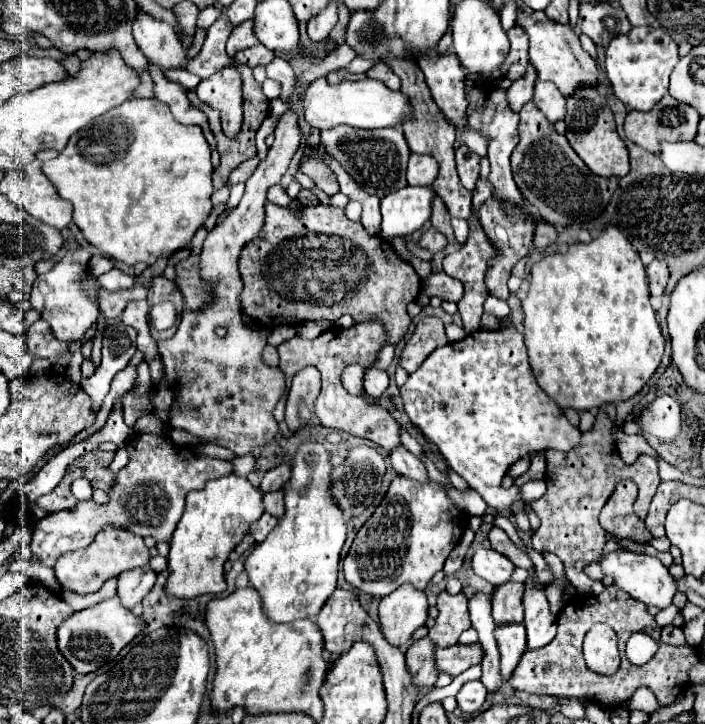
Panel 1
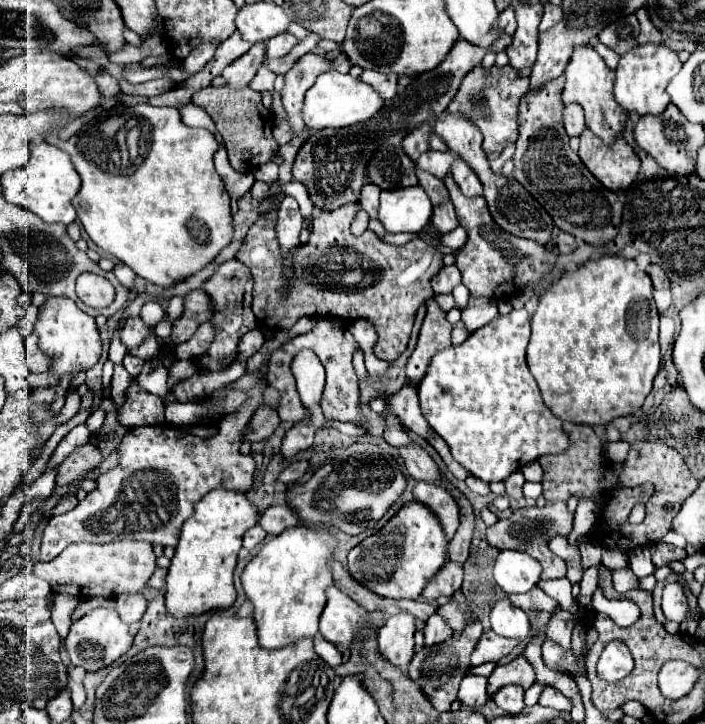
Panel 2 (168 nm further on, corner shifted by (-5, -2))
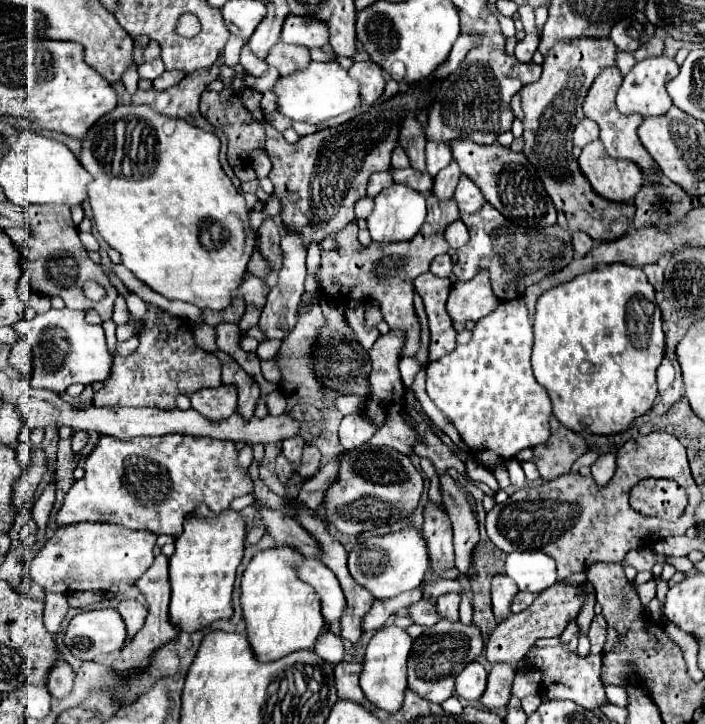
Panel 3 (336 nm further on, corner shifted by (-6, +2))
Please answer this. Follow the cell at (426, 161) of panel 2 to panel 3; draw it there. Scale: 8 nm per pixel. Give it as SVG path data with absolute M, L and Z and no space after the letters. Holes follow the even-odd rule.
M438 141L426 143L426 169L430 175L436 175L440 169L448 167L450 161L452 161L452 151L448 143L438 143Z

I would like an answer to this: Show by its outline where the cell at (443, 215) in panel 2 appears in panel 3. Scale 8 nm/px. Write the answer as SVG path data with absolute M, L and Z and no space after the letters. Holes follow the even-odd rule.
M452 161L446 169L442 169L436 179L434 179L434 187L432 187L432 193L438 195L438 199L450 199L454 195L454 189L458 185L458 179L460 179L460 167L456 161Z

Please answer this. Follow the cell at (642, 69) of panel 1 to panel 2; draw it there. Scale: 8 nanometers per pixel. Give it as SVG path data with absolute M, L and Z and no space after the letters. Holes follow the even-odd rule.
M645 43L629 49L625 55L621 55L619 65L615 69L615 99L617 103L637 115L659 115L669 105L669 95L665 87L669 81L679 73L681 61L673 49L669 49L665 43Z

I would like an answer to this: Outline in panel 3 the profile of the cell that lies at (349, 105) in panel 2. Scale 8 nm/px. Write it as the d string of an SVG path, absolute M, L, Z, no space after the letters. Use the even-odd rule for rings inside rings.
M310 61L308 67L296 69L288 77L280 77L272 91L278 97L276 103L282 115L290 117L292 121L306 121L314 125L338 117L360 103L358 83L354 83L354 79L350 79L350 75L336 61L326 61L326 63Z

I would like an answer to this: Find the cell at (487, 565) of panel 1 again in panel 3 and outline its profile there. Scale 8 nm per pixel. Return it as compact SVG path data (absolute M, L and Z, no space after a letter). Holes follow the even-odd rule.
M514 551L506 559L504 573L512 577L520 591L542 593L556 583L556 563L542 551Z

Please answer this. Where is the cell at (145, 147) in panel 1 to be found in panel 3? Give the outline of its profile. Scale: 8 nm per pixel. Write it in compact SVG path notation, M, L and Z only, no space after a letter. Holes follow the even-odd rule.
M118 105L114 111L104 115L88 131L88 137L82 145L84 145L84 149L82 149L82 155L80 155L80 163L94 177L94 183L90 183L90 187L88 187L88 199L90 199L92 213L94 213L94 225L98 227L98 233L106 239L106 243L120 253L122 263L136 275L136 279L140 279L144 285L148 285L152 291L160 293L166 299L186 301L186 303L192 303L200 309L212 309L212 311L222 311L222 309L230 307L232 299L234 299L234 293L236 293L236 289L240 287L240 283L244 279L248 261L250 261L252 253L256 251L258 235L250 227L250 211L246 207L244 197L236 191L236 187L232 185L232 181L228 179L228 175L220 167L220 161L218 161L220 139L214 133L206 133L206 131L190 125L188 121L158 115L146 105L128 105L128 107Z

